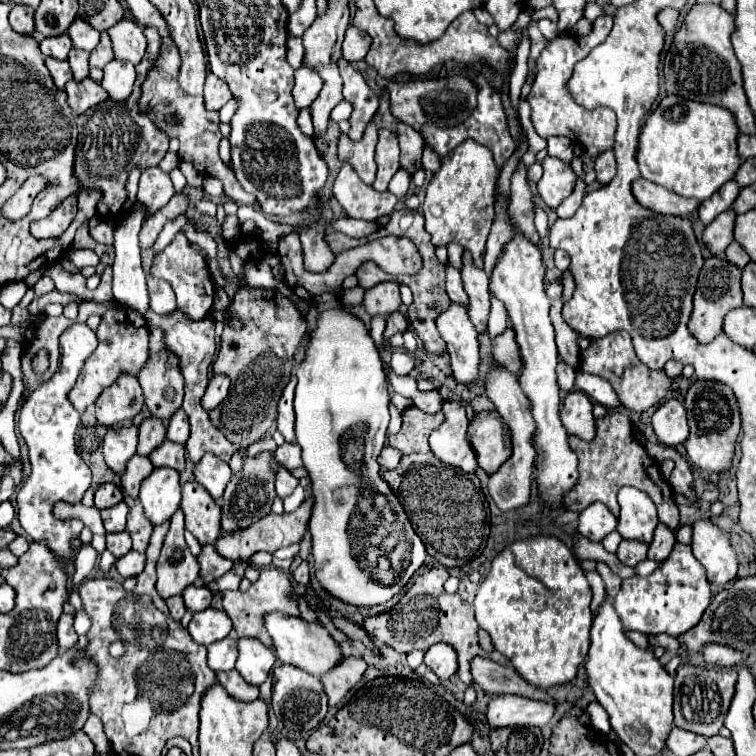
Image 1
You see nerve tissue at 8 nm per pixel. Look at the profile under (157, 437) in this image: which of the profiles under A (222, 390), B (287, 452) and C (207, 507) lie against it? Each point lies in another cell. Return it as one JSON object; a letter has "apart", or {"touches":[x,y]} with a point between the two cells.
{"A":"apart","B":"apart","C":"apart"}

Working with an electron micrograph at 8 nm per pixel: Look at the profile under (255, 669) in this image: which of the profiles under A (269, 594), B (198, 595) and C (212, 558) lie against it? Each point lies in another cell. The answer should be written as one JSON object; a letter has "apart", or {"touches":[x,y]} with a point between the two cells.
{"A":{"touches":[259,640]},"B":"apart","C":"apart"}

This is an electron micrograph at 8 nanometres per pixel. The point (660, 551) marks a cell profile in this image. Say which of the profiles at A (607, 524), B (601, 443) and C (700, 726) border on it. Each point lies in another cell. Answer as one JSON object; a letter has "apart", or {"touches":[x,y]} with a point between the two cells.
{"A":"apart","B":{"touches":[667,526]},"C":"apart"}

